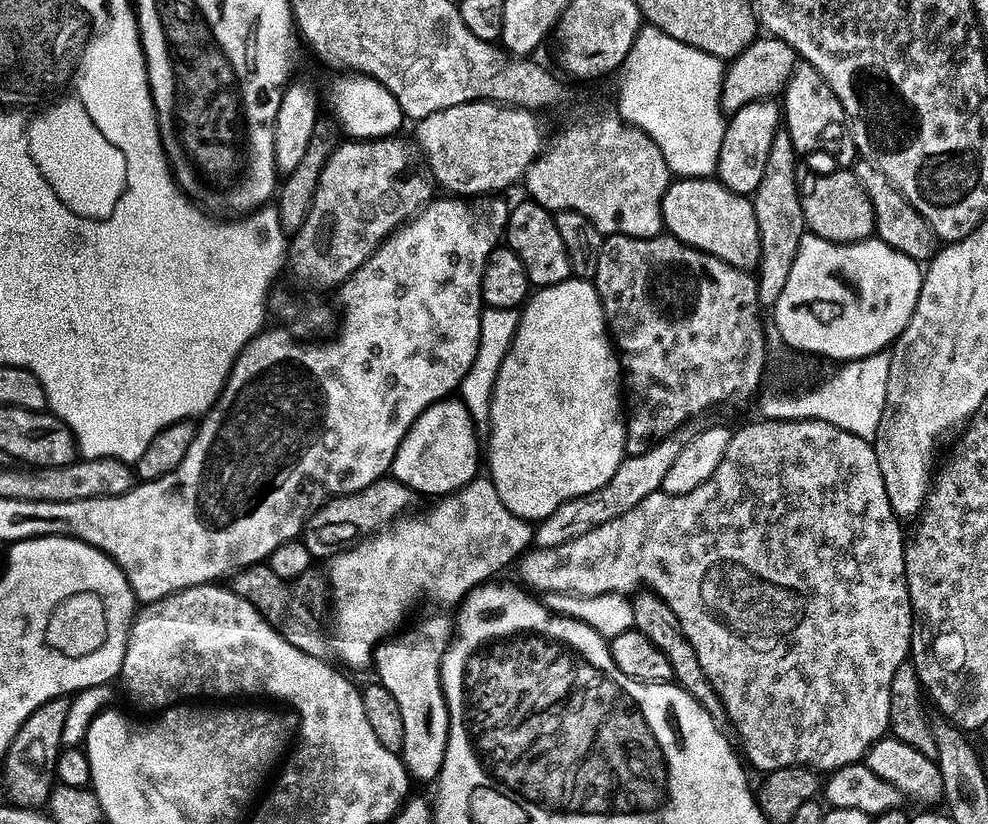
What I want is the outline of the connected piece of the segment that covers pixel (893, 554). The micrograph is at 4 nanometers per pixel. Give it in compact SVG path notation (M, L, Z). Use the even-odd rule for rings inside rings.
M767 420L759 422L760 424L748 424L744 429L737 431L732 437L729 449L726 450L725 457L722 458L721 465L718 470L704 485L698 486L692 493L685 496L672 496L666 491L656 492L634 510L630 510L628 514L624 514L614 521L606 522L594 530L590 530L584 537L578 537L574 541L568 541L562 546L554 549L544 549L537 547L535 550L529 551L527 555L519 561L520 576L525 580L523 583L529 589L535 590L540 594L549 594L557 592L562 595L572 595L578 597L591 597L602 595L614 595L627 597L629 594L639 593L641 590L647 589L649 592L656 593L668 604L670 610L677 615L678 622L687 640L696 640L695 648L700 648L700 654L697 656L702 664L702 670L712 672L712 676L716 676L716 685L714 690L720 696L727 712L727 719L731 721L734 728L744 728L744 735L748 736L748 740L752 740L752 744L742 750L746 757L747 763L760 771L760 774L769 772L777 772L783 768L810 768L821 774L831 774L840 768L848 767L851 764L859 764L868 755L873 745L883 737L889 735L892 726L892 711L890 710L890 694L892 693L892 683L894 682L894 674L898 670L896 667L896 652L888 652L888 648L884 648L884 640L864 640L864 632L868 632L868 628L872 628L872 620L876 620L876 616L872 616L872 608L876 608L876 600L872 600L872 596L860 596L860 592L872 592L872 584L868 584L868 580L872 580L872 576L900 576L900 564L884 564L884 560L900 560L906 551L906 535L900 530L901 523L894 509L890 504L890 497L886 492L886 483L883 482L881 467L878 464L878 454L873 445L864 441L860 437L856 437L846 430L839 429L838 426L827 424L824 421L808 420L808 421L782 421Z

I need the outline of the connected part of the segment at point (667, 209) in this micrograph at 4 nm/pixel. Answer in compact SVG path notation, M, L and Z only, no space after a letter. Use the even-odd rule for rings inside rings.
M677 179L666 190L662 214L667 235L730 266L752 270L760 263L760 231L755 203L734 194L719 179Z

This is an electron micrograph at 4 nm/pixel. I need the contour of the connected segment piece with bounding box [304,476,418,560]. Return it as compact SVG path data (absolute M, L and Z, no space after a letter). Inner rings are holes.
M387 476L376 483L372 483L366 490L355 492L352 495L339 496L326 503L308 520L308 526L305 529L304 543L313 559L329 559L334 552L334 548L324 542L320 532L328 528L354 528L369 536L379 531L387 529L397 520L407 515L410 509L418 501L418 494L412 488L404 483L399 483L395 478Z

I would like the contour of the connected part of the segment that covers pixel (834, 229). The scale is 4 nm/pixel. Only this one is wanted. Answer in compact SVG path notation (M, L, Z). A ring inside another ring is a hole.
M835 170L829 176L812 176L800 184L800 201L807 231L835 244L861 244L876 236L874 206L866 190L848 170Z

